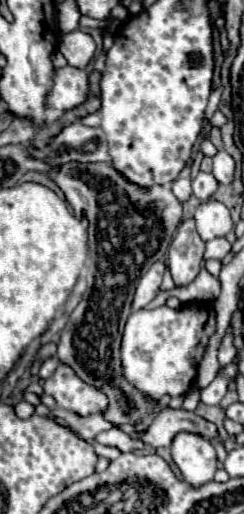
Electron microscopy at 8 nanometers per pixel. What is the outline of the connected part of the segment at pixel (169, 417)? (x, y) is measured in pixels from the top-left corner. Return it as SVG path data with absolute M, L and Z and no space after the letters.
M169 406L161 408L159 414L153 416L151 424L143 430L137 430L133 436L151 448L159 448L159 446L169 446L173 440L173 434L177 434L177 430L193 430L195 434L201 434L209 440L217 438L215 424L195 416L193 412L173 410Z

